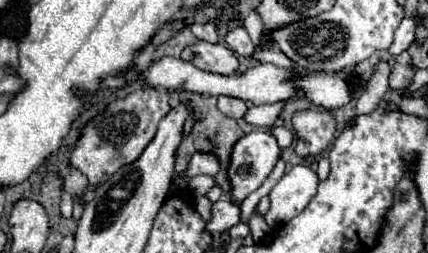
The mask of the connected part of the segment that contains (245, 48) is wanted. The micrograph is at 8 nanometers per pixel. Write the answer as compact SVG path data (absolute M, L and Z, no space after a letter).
M244 26L230 30L226 34L226 44L232 52L236 52L236 56L252 56L256 52L256 46L252 44Z

